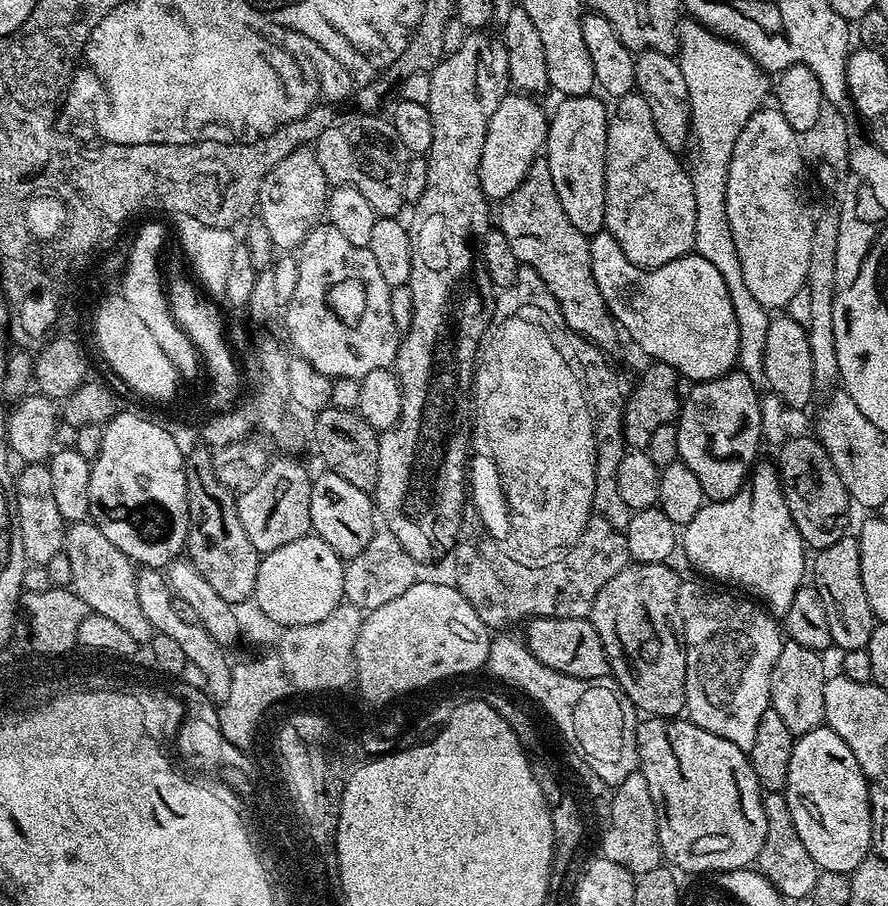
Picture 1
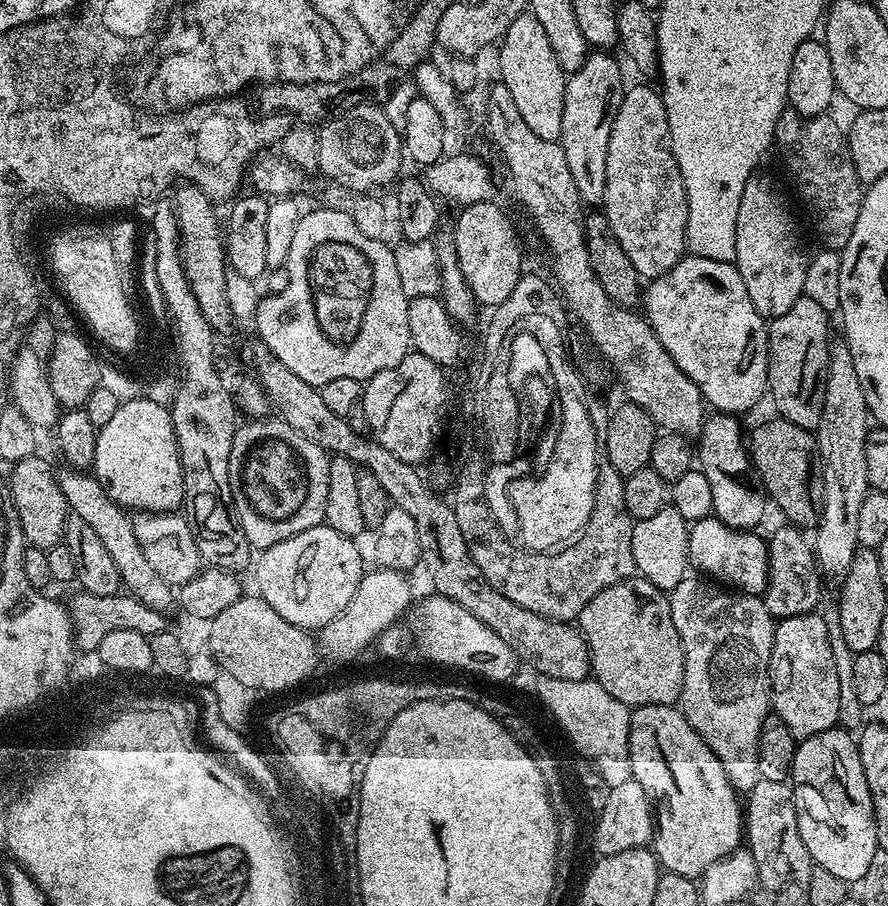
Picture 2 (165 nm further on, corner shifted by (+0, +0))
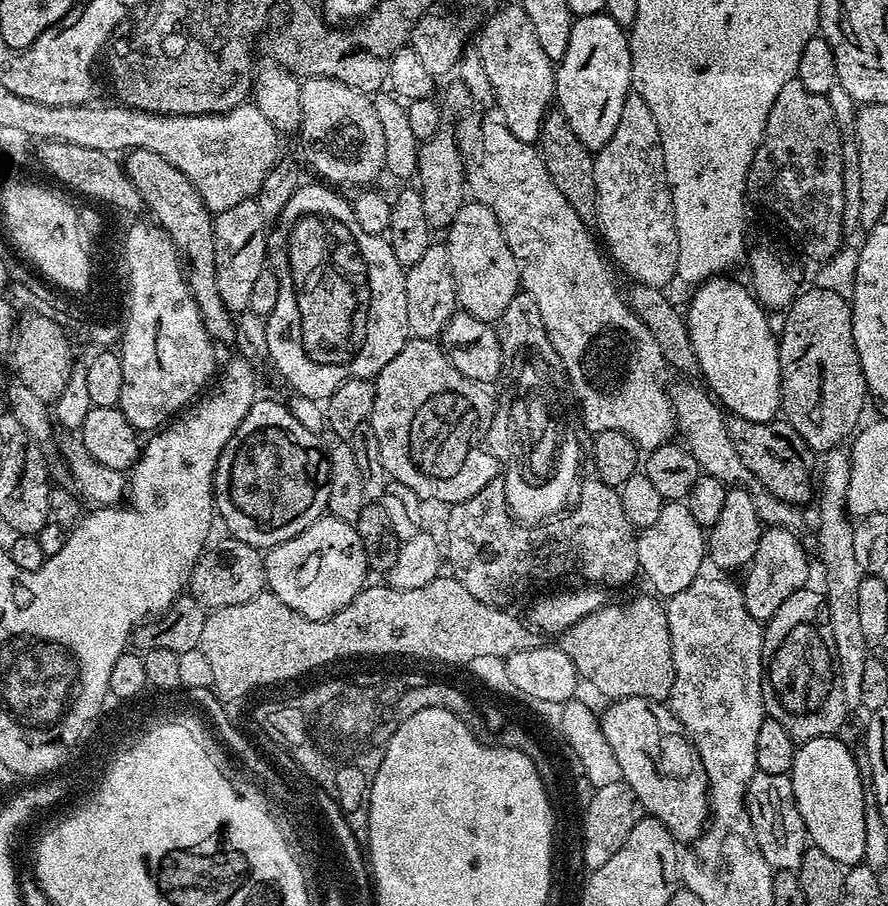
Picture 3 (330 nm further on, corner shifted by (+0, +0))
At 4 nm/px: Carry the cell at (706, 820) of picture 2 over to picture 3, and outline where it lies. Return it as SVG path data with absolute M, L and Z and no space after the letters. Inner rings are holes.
M622 698L611 701L605 712L599 713L602 734L606 734L606 742L614 750L614 758L618 758L620 775L623 783L630 786L636 795L636 803L647 815L660 820L666 830L677 842L691 842L697 840L704 833L710 820L708 810L708 779L706 770L702 766L702 758L698 750L692 745L678 718L672 713L667 703L650 698Z

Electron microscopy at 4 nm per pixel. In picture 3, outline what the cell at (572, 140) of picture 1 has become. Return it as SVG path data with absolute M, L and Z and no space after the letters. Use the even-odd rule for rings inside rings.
M605 11L573 19L570 46L555 65L555 103L565 116L570 129L584 147L593 154L600 151L622 118L622 106L630 95L632 86L632 51L628 45L628 32Z

